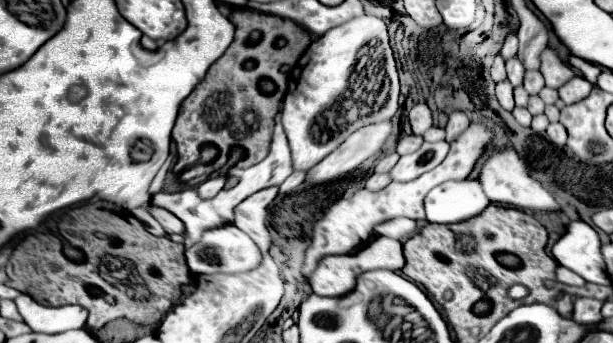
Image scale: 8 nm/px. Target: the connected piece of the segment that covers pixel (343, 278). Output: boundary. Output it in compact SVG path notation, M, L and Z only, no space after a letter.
M377 236L375 240L371 240L371 244L367 244L365 248L357 250L351 256L327 256L319 262L317 270L311 274L309 284L313 288L315 294L319 296L345 296L355 288L355 280L361 272L367 270L375 270L375 268L387 268L387 270L401 270L405 266L405 258L403 258L403 250L401 250L401 242L393 240L393 238L385 238L385 236Z

